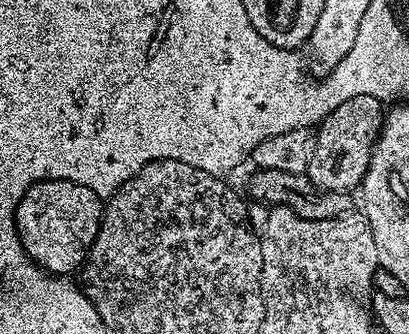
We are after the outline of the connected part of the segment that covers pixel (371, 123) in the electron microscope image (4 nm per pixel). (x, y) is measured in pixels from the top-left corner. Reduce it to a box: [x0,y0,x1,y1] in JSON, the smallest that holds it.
[307,93,385,193]

